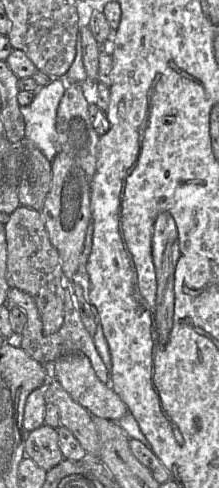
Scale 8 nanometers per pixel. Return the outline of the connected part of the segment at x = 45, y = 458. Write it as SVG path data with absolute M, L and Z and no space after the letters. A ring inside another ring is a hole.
M46 424L29 432L25 440L25 456L45 471L57 466L64 457L58 445L57 429Z

